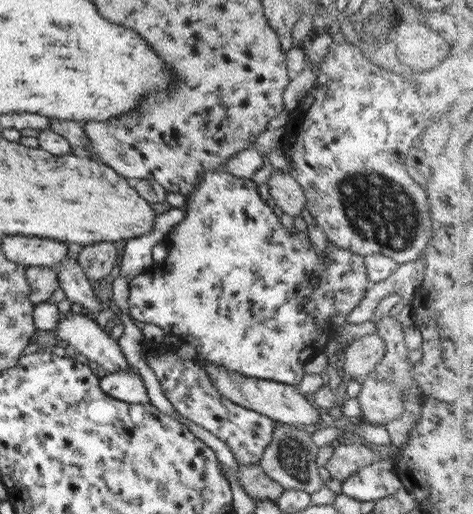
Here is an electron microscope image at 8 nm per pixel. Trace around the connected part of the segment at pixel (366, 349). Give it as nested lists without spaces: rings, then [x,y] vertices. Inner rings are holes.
[[[375,332],[352,338],[342,353],[341,370],[356,379],[363,379],[375,369],[386,353],[384,340]]]

